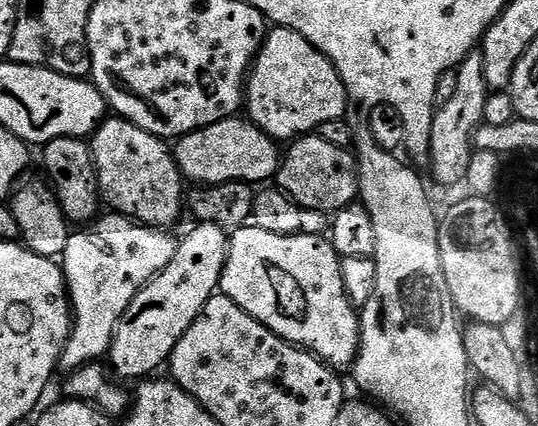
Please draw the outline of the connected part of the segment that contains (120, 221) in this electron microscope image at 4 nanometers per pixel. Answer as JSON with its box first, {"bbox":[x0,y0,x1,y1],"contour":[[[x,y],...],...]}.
{"bbox":[59,215,177,374],"contour":[[[100,215],[94,222],[72,231],[69,246],[65,246],[61,257],[63,277],[67,280],[67,295],[71,297],[73,313],[71,337],[68,338],[63,356],[59,359],[59,368],[67,374],[92,362],[102,361],[110,353],[115,331],[119,329],[121,318],[125,310],[129,310],[133,298],[137,298],[142,288],[154,276],[161,274],[161,270],[165,270],[169,262],[173,262],[177,240],[170,236],[170,231],[148,228],[147,225],[132,220],[130,216],[107,215],[111,216]]]}

